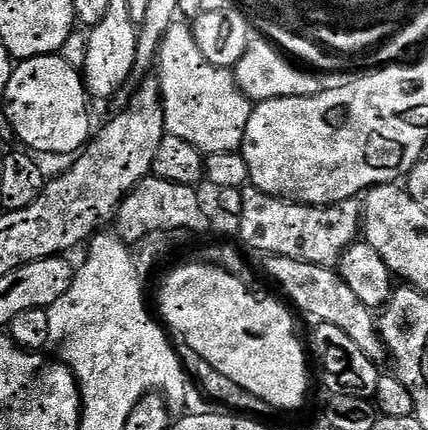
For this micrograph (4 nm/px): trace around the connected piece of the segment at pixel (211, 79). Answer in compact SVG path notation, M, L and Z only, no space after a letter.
M175 20L170 25L162 41L160 70L161 66L166 132L172 136L180 136L180 140L188 140L188 144L201 150L203 155L241 151L246 130L250 126L252 103L238 87L238 81L230 70L208 64L196 44L193 29L185 21Z

